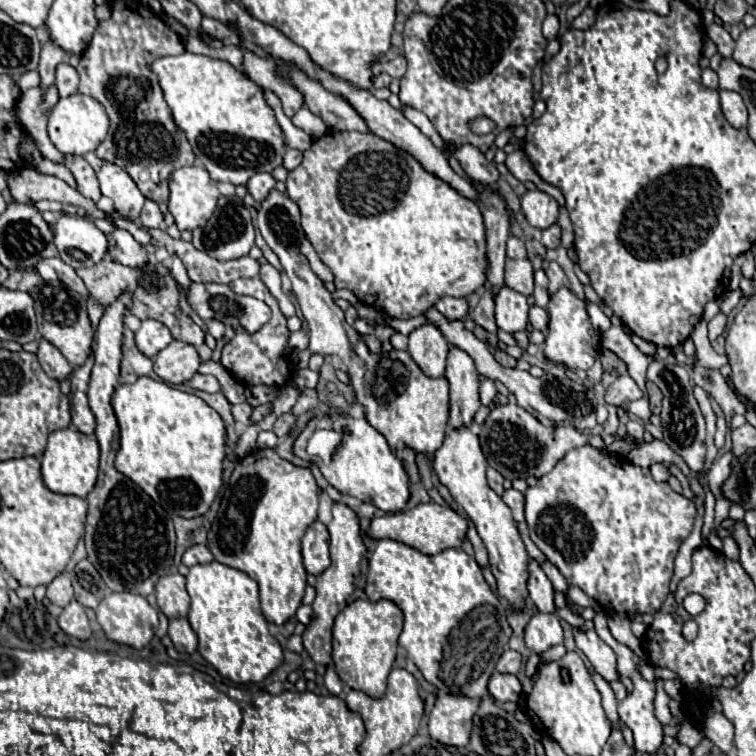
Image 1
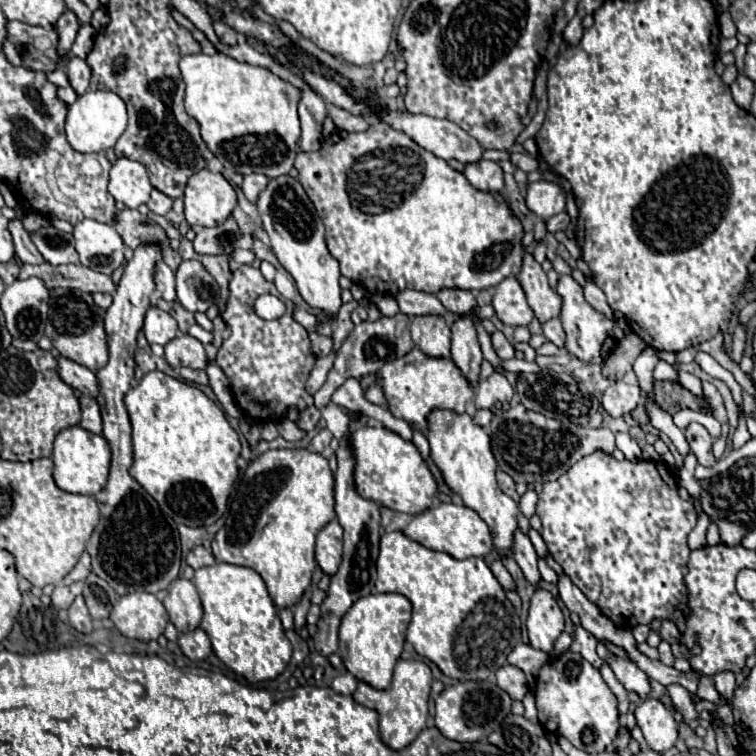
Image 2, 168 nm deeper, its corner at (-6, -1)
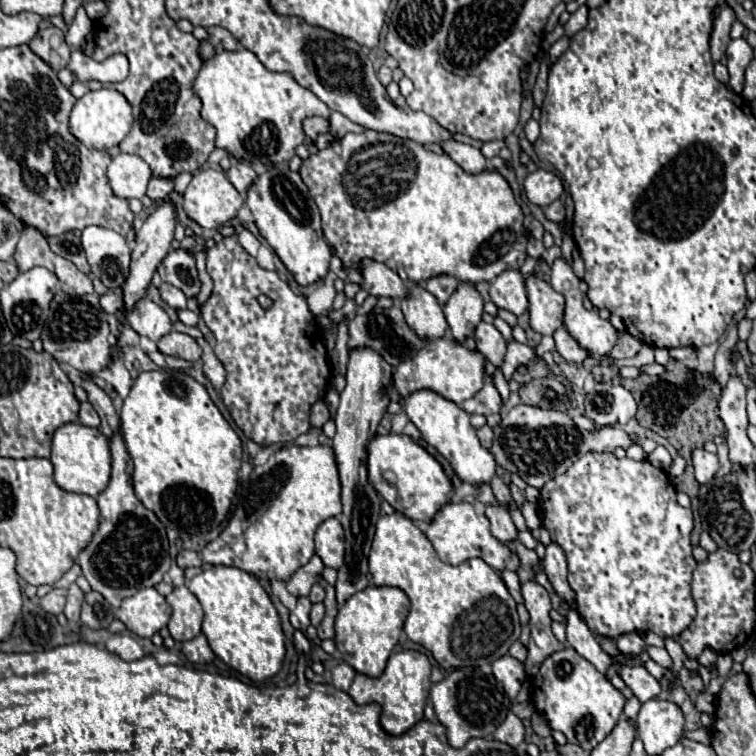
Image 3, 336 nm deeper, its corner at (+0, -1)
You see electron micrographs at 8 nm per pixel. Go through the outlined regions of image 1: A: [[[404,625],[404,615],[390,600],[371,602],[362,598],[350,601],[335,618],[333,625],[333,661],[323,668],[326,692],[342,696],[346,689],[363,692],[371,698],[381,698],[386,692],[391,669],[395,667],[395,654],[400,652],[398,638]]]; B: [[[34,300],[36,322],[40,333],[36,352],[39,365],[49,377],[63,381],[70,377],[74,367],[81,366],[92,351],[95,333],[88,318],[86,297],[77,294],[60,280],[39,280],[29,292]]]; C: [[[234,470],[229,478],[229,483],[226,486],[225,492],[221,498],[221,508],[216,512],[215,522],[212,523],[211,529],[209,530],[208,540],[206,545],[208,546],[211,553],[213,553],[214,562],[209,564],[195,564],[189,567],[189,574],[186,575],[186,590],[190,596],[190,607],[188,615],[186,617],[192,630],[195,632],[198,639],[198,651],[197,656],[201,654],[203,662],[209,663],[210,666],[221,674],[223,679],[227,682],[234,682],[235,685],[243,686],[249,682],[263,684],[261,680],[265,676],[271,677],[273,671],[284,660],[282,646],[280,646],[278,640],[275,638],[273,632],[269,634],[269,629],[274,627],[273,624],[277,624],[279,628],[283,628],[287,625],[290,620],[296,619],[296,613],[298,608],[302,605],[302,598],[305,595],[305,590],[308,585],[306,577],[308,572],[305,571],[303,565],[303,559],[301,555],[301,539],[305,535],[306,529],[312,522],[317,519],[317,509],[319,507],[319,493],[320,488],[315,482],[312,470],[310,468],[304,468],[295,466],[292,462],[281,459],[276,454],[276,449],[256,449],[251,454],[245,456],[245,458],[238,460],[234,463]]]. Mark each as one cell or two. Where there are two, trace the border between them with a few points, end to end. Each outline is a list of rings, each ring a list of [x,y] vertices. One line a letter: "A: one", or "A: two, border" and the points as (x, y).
A: two, border (332, 663), (334, 671), (346, 688)
B: two, border (40, 337), (44, 337), (73, 367)
C: two, border (214, 561), (216, 560), (244, 571), (257, 584), (262, 616), (271, 626)

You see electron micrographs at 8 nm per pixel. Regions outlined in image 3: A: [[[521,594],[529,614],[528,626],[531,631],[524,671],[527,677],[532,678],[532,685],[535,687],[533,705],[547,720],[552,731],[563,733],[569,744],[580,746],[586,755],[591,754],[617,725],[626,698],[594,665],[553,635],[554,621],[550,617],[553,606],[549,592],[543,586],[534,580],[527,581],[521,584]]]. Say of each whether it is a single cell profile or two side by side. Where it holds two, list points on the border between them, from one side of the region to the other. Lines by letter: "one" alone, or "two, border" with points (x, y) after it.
A: two, border (565, 645), (559, 650), (550, 653), (540, 663), (532, 678)

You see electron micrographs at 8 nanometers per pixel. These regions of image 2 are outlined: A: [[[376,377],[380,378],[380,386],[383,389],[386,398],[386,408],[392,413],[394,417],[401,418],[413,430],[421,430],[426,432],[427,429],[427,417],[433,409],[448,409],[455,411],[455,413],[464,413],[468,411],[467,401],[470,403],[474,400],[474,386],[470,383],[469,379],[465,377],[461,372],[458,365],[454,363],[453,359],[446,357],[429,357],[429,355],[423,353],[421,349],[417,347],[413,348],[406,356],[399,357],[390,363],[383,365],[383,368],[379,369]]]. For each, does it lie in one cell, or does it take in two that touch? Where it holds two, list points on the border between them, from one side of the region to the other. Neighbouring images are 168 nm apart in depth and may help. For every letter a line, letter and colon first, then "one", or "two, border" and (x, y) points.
A: one

